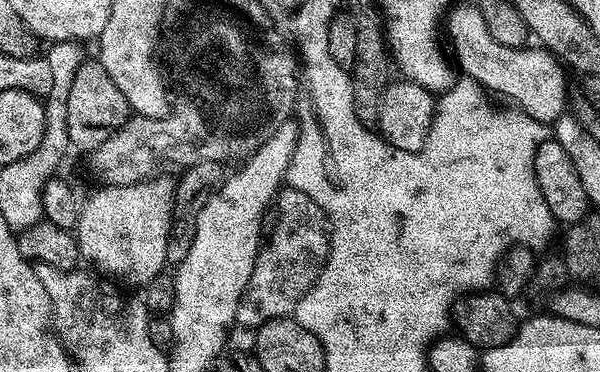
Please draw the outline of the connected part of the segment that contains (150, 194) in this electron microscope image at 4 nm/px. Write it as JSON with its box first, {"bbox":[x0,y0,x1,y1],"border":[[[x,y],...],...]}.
{"bbox":[73,176,175,286],"border":[[[159,176],[154,180],[137,182],[131,186],[107,185],[93,194],[89,201],[84,200],[79,211],[79,221],[73,230],[75,241],[79,245],[80,258],[84,262],[96,265],[91,267],[116,282],[124,281],[127,285],[148,286],[167,265],[165,247],[169,239],[171,209],[175,206],[175,186],[174,180]]]}

